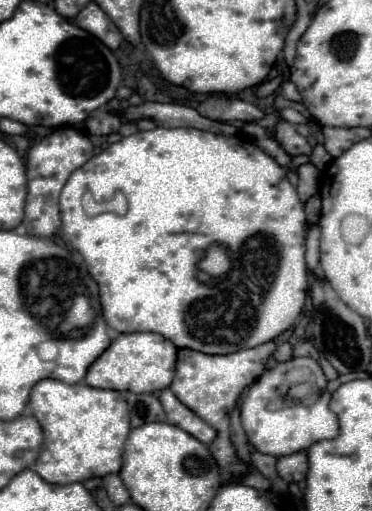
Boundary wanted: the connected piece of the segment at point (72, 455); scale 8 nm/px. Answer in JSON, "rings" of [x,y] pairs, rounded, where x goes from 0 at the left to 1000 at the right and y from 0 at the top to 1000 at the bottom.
{"rings":[[[113,742],[86,757],[75,796],[118,843],[108,894],[81,918],[118,941],[177,949],[323,922],[333,863],[349,847],[344,789],[323,765]]]}

